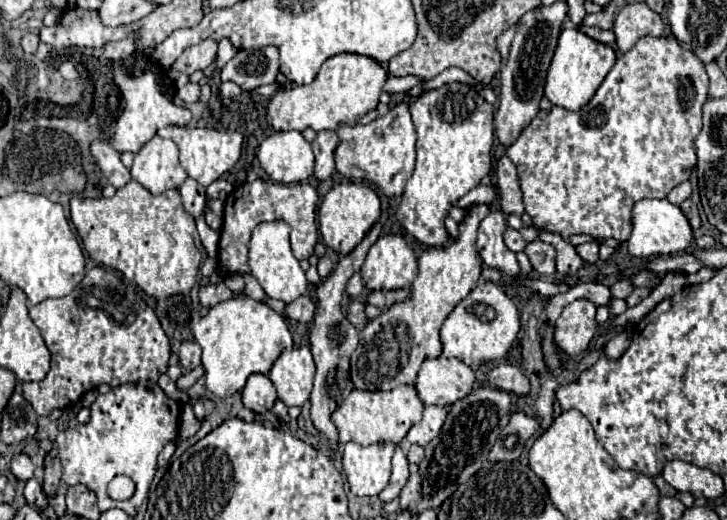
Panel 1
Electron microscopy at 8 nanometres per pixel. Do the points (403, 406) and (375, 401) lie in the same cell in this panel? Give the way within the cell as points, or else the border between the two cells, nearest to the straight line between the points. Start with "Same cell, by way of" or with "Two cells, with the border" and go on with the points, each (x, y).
Same cell, by way of (387, 410)

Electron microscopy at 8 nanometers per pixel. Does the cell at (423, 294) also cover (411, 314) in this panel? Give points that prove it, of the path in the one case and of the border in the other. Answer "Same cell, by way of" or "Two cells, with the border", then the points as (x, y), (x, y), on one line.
Same cell, by way of (421, 305)

